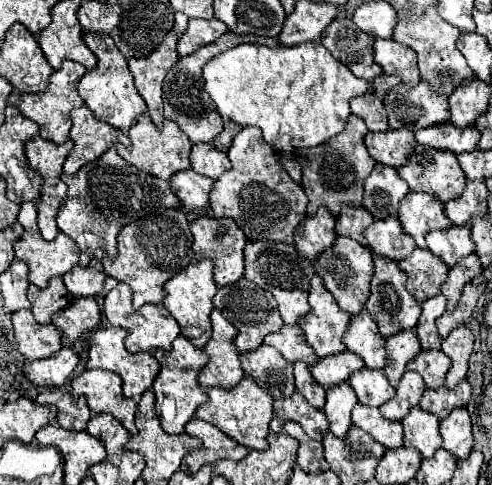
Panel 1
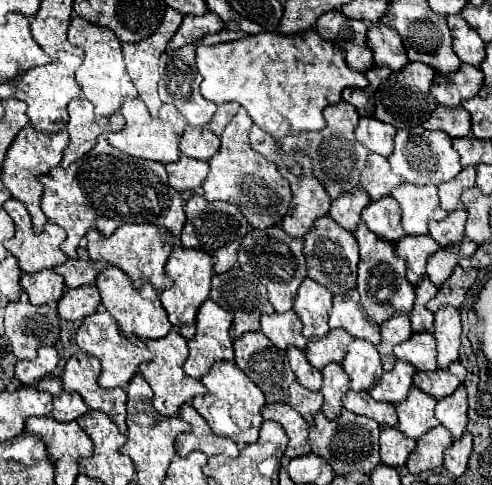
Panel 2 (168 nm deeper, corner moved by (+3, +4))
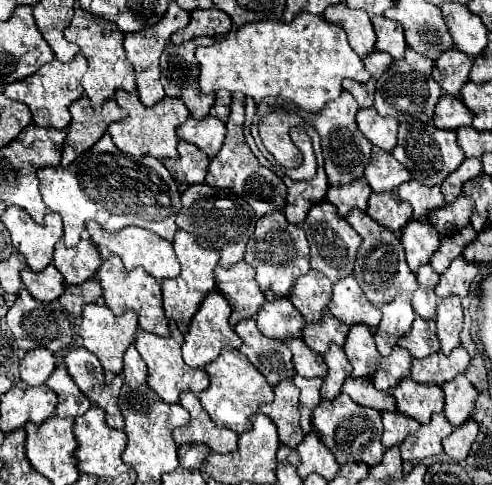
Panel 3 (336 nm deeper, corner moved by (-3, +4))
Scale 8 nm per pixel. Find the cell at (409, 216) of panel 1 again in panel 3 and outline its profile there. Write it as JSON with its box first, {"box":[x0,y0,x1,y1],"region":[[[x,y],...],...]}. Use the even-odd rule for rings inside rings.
{"box":[398,179,444,217],"region":[[[416,179],[406,181],[400,185],[398,195],[402,201],[406,201],[412,207],[412,215],[426,217],[428,211],[436,207],[444,207],[444,197],[440,193],[440,187],[424,187],[422,183],[416,183]]]}

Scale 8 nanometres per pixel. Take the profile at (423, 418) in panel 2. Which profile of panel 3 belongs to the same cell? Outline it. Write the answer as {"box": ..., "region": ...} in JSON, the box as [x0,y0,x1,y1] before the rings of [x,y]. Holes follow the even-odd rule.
{"box":[392,377,444,423],"region":[[[404,377],[392,391],[394,399],[396,399],[396,409],[412,419],[416,419],[418,423],[428,423],[430,415],[434,411],[442,411],[444,409],[444,393],[442,387],[436,387],[434,383],[422,385],[416,383],[410,377]]]}

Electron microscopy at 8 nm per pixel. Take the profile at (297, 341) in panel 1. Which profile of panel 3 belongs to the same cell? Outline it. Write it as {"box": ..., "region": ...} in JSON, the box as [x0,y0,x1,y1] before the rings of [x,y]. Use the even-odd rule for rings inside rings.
{"box":[258,297,304,339],"region":[[[284,297],[274,301],[264,301],[264,307],[258,311],[258,327],[268,337],[276,339],[290,339],[300,337],[300,331],[304,327],[304,317],[296,311],[296,307]]]}

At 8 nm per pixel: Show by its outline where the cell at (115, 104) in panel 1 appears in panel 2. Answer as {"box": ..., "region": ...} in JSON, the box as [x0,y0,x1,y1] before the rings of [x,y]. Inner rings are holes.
{"box":[68,17,138,117],"region":[[[74,17],[72,25],[68,29],[68,39],[72,45],[84,49],[84,53],[86,53],[84,63],[76,71],[76,83],[82,87],[86,99],[94,103],[98,115],[110,117],[110,115],[120,111],[120,107],[126,99],[138,97],[138,91],[136,91],[134,83],[130,81],[126,67],[124,67],[124,61],[122,61],[120,41],[110,29],[96,25],[96,23],[90,23],[82,17]]]}

